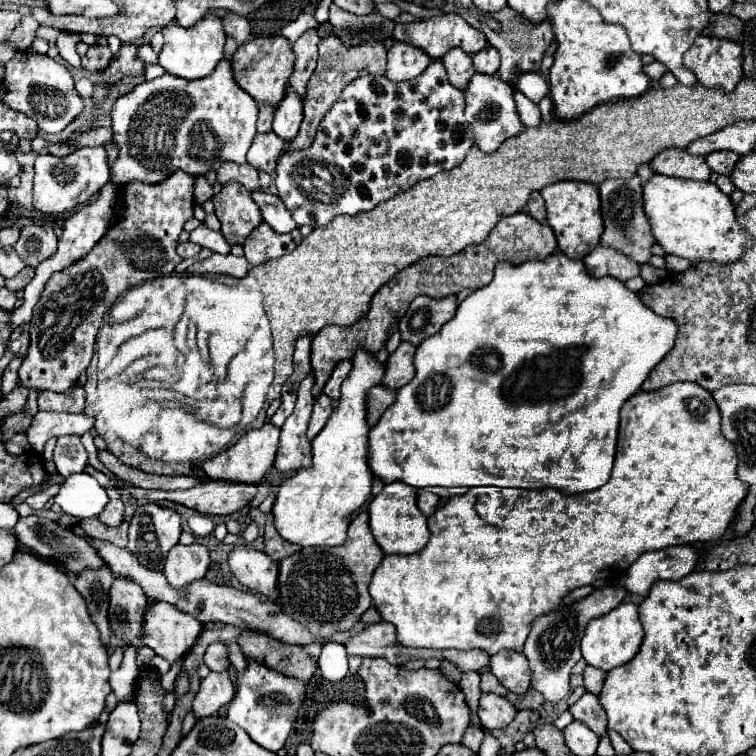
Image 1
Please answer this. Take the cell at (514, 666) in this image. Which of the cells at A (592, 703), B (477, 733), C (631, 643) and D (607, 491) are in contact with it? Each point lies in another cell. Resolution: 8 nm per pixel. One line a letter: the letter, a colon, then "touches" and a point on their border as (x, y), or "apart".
A: apart
B: apart
C: apart
D: touches (507, 649)

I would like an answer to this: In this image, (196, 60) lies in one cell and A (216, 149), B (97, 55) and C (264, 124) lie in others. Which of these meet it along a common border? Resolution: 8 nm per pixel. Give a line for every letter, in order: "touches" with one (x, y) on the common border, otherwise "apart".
A: touches (195, 79)
B: apart
C: apart

